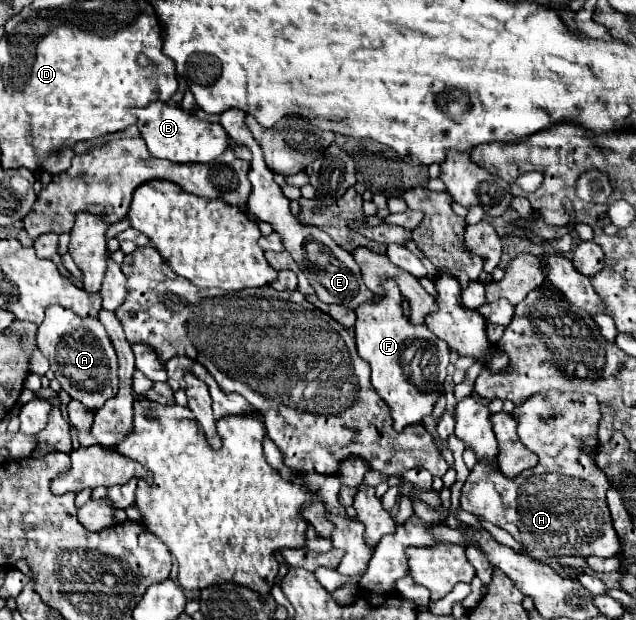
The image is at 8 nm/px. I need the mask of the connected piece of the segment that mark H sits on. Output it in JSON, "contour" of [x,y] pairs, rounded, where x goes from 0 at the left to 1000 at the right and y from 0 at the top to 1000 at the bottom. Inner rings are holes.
{"contour":[[[868,631],[868,634],[862,634],[862,637],[833,640],[833,647],[824,647],[818,656],[811,656],[808,666],[811,666],[811,679],[814,679],[814,705],[818,705],[818,711],[821,711],[833,727],[840,727],[840,731],[846,734],[846,740],[849,740],[846,750],[843,750],[840,756],[830,756],[827,763],[818,763],[818,766],[808,769],[808,773],[799,773],[799,769],[792,769],[789,763],[777,763],[777,756],[764,756],[764,750],[752,750],[752,747],[748,747],[745,760],[739,760],[739,766],[736,766],[736,773],[733,773],[730,785],[726,785],[723,818],[726,818],[730,824],[748,831],[748,834],[758,834],[758,837],[764,837],[764,840],[770,840],[770,844],[777,844],[777,847],[796,853],[796,856],[821,879],[821,885],[827,889],[827,895],[843,898],[846,905],[858,905],[862,898],[893,895],[893,882],[899,882],[903,895],[915,895],[915,898],[925,898],[925,895],[965,898],[965,895],[972,895],[972,885],[975,885],[975,879],[972,879],[972,863],[965,860],[965,850],[962,850],[962,840],[959,840],[959,821],[956,821],[956,815],[953,815],[953,792],[959,789],[959,779],[953,776],[953,766],[937,753],[934,737],[928,737],[928,734],[921,734],[921,731],[912,727],[915,711],[918,711],[921,705],[928,705],[928,698],[934,698],[934,705],[937,705],[937,695],[940,695],[943,653],[940,653],[937,640],[928,637],[928,634],[896,634],[896,637],[887,637],[887,634],[871,634],[871,631]]]}

